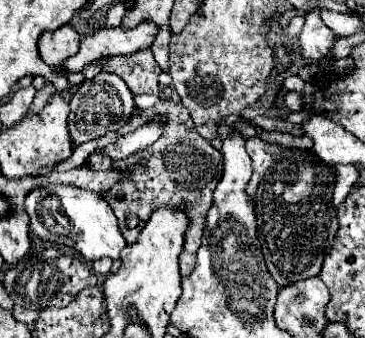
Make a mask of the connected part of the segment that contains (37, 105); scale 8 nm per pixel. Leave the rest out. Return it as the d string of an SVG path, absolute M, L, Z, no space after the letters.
M47 83L41 91L37 91L37 95L35 95L35 99L33 99L33 103L31 103L29 111L31 111L31 113L41 111L41 109L47 105L47 101L51 99L51 95L55 95L55 93L57 93L57 91L53 89L53 85L51 85L51 83Z

